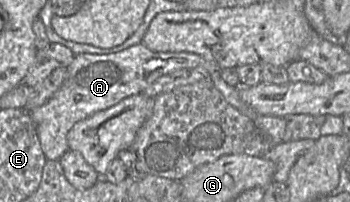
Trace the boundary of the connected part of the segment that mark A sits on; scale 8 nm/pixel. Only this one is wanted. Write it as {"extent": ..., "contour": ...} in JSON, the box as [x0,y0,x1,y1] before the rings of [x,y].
{"extent":[29,43,259,160],"contour":[[[142,43],[111,54],[77,54],[67,68],[66,77],[56,93],[44,105],[29,111],[46,159],[59,160],[69,150],[67,134],[75,123],[143,92],[160,76],[179,69],[203,70],[230,105],[252,120],[259,116],[241,99],[237,86],[228,85],[222,80],[221,69],[217,64],[197,54],[153,52]]]}

